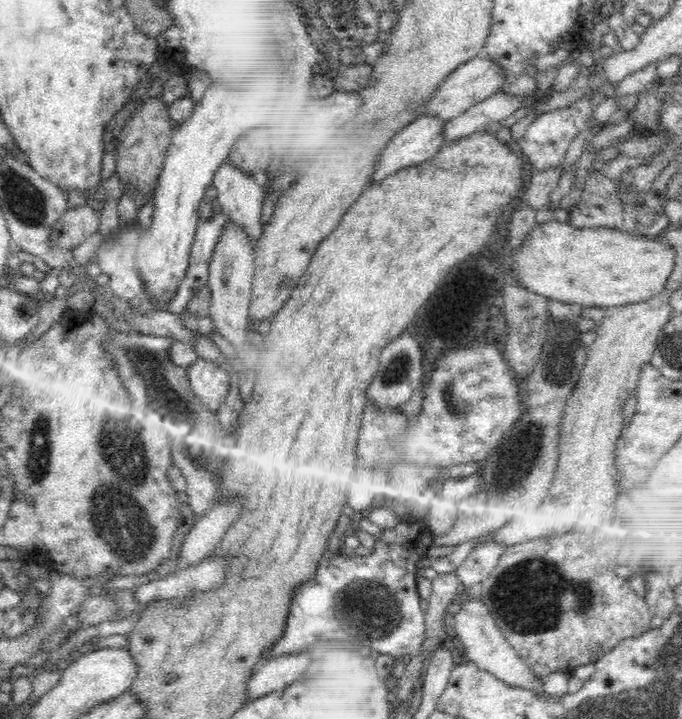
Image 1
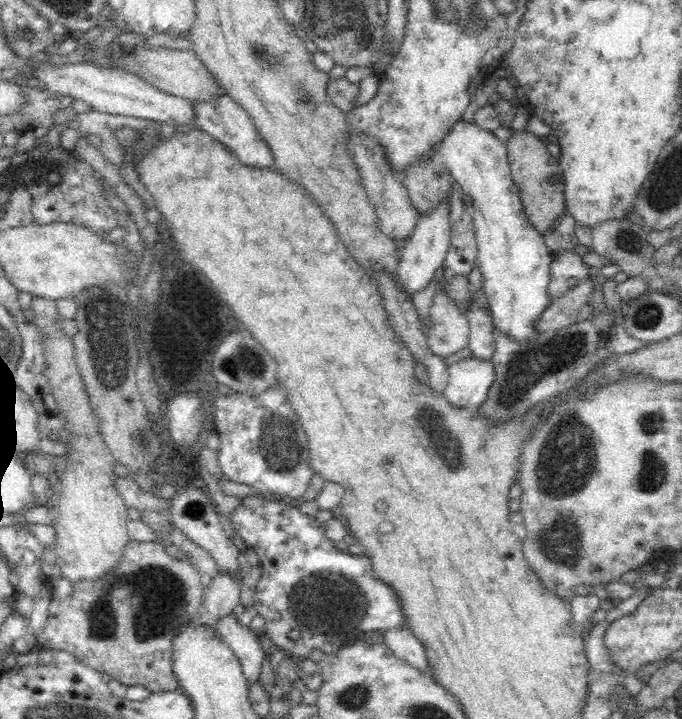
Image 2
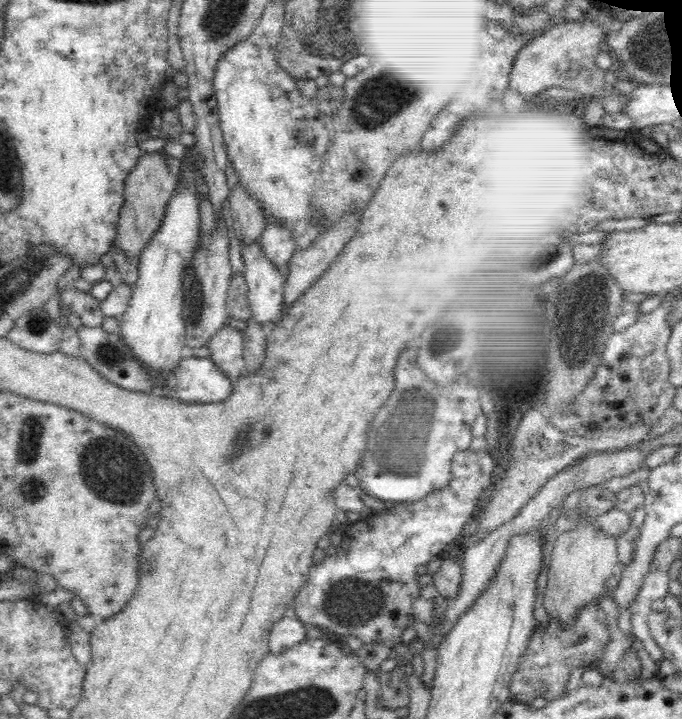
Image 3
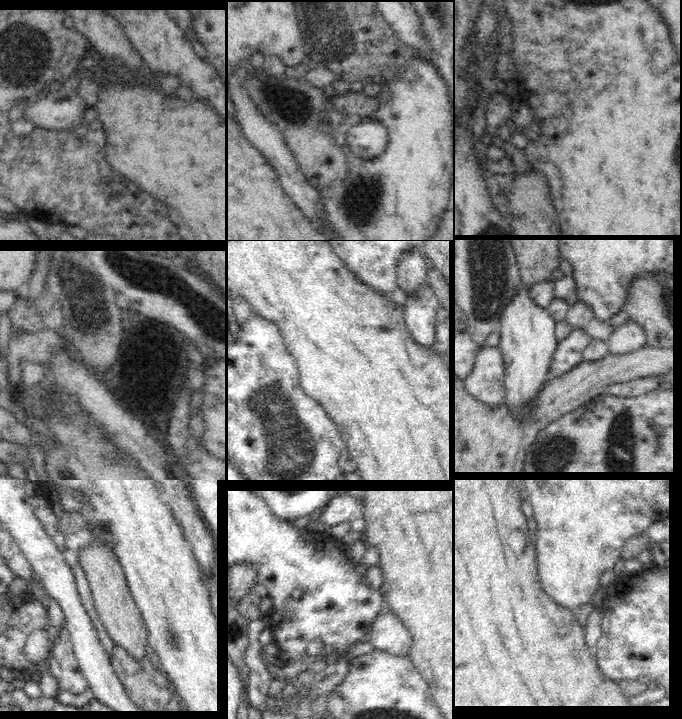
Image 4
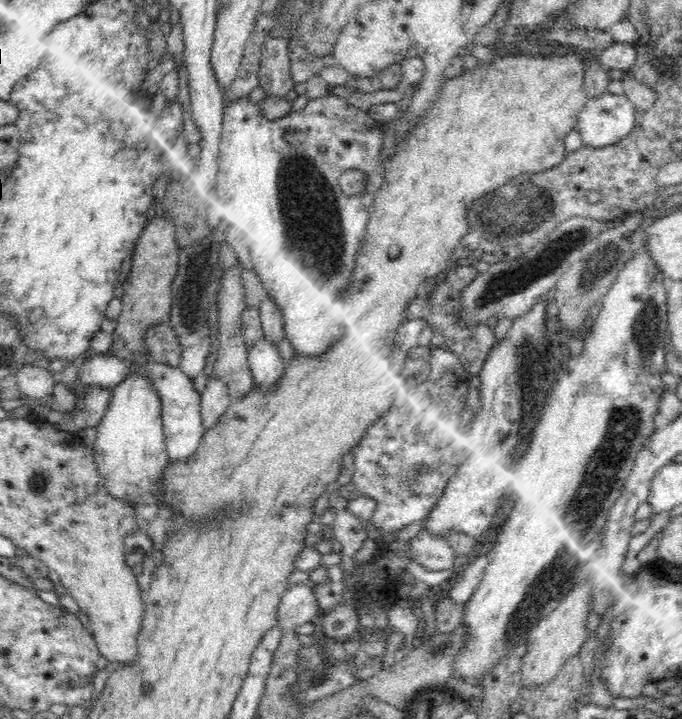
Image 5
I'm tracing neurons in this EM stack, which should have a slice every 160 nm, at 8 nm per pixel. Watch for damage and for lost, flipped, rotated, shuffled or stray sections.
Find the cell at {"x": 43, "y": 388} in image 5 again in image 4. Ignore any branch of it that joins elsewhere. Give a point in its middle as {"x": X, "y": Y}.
{"x": 627, "y": 337}

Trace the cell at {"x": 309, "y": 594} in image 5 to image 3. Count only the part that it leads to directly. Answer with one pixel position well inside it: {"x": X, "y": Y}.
{"x": 287, "y": 633}

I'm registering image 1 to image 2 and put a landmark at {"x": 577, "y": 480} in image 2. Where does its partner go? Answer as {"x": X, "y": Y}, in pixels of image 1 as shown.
{"x": 112, "y": 484}

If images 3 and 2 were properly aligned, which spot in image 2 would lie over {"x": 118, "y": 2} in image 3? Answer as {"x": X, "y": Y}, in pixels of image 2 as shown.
{"x": 563, "y": 2}

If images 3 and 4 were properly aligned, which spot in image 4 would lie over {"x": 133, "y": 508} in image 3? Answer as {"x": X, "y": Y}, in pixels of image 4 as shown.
{"x": 532, "y": 484}

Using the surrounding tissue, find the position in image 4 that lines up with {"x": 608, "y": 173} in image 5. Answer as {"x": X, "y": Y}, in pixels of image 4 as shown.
{"x": 66, "y": 170}

